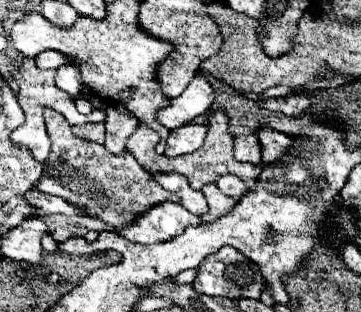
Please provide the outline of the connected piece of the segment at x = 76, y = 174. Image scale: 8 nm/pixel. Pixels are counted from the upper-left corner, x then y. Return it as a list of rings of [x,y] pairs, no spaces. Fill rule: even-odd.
[[[46,109],[46,129],[52,141],[50,157],[44,163],[42,177],[38,181],[38,189],[48,195],[62,197],[70,205],[82,209],[86,215],[96,217],[116,229],[128,227],[136,217],[160,205],[164,201],[180,203],[180,199],[162,189],[150,173],[146,173],[132,153],[112,155],[106,151],[104,145],[86,141],[82,137],[74,137],[70,123],[62,117],[62,113],[54,109]]]

